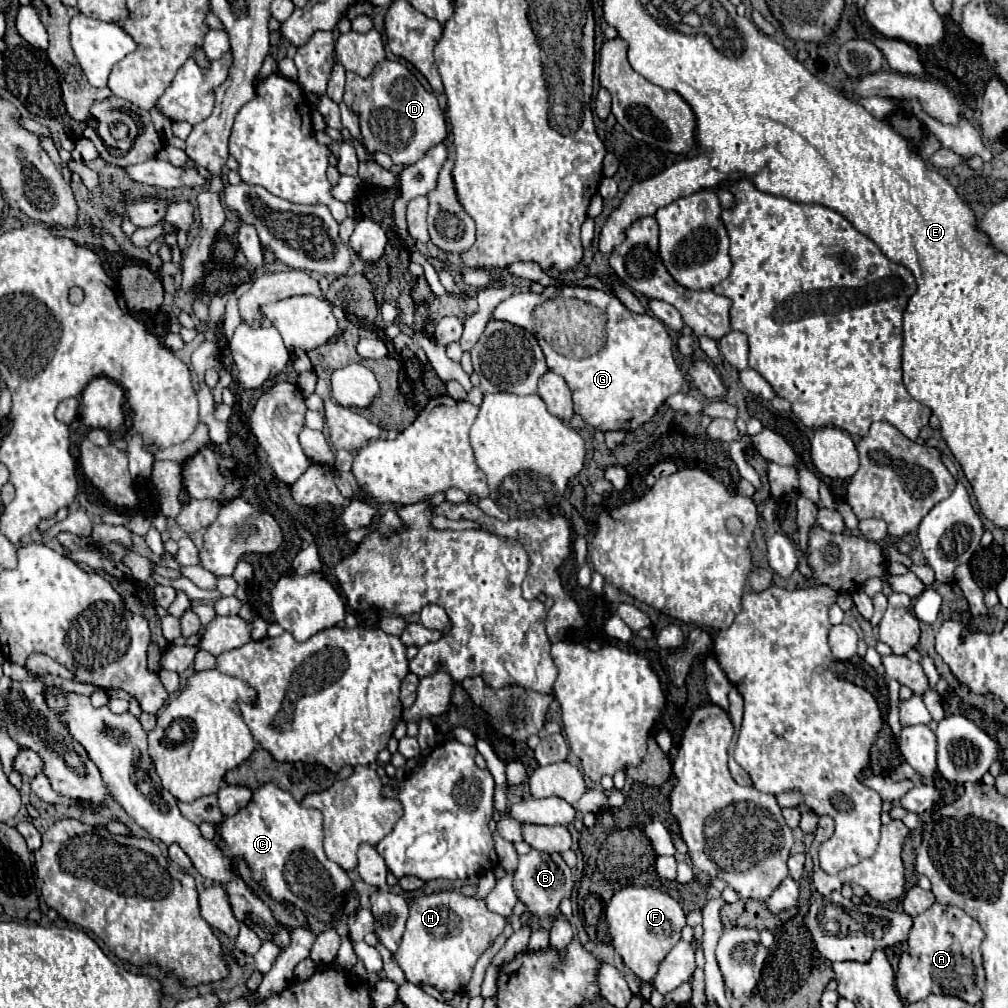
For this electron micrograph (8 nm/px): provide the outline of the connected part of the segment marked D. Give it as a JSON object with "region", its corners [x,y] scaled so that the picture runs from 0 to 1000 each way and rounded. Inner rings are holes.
{"region":[[[381,59],[370,70],[370,76],[355,76],[351,72],[343,72],[343,90],[341,102],[349,108],[349,112],[357,118],[357,134],[361,138],[361,146],[367,154],[379,150],[387,154],[391,164],[409,164],[413,162],[427,146],[435,144],[442,136],[442,120],[437,110],[435,98],[425,92],[419,82],[411,76],[411,72],[395,63]],[[391,86],[391,96],[389,96]],[[369,100],[379,104],[379,110],[367,110]],[[351,106],[355,110],[351,110]],[[385,108],[385,110],[381,110]]]}

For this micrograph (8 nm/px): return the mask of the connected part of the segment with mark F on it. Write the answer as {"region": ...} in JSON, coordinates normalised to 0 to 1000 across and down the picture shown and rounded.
{"region":[[[619,880],[601,898],[601,914],[609,941],[615,945],[619,957],[635,971],[645,975],[651,967],[655,953],[675,934],[675,926],[681,920],[681,906],[665,888],[647,880]]]}

